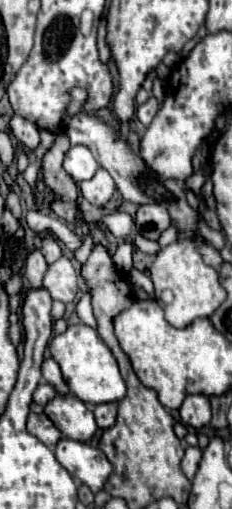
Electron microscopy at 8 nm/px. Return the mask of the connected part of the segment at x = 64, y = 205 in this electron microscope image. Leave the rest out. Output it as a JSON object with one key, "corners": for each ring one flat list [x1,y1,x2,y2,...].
{"corners":[[59,133,51,149,43,155,41,159,41,173,43,173,43,183,49,191,55,193,55,199,51,201,51,211,57,213,63,221,69,225,81,225,83,223,83,213,77,205,79,189,71,177,67,177,63,169,63,157,69,151,69,141,65,133]]}

